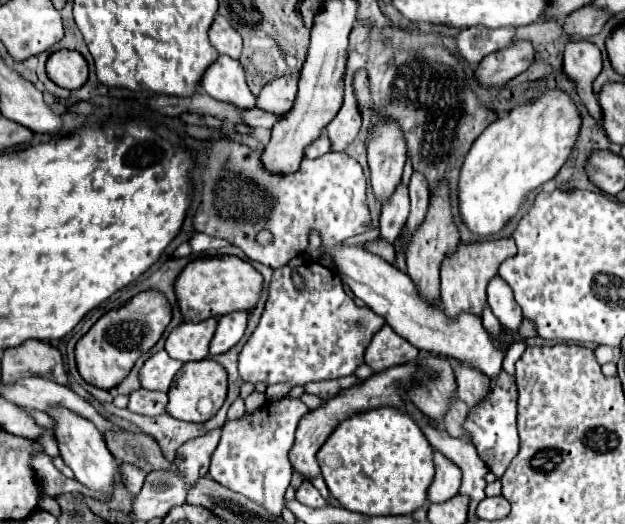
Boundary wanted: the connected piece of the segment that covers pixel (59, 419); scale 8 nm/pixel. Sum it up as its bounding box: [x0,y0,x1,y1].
[48,408,118,502]

